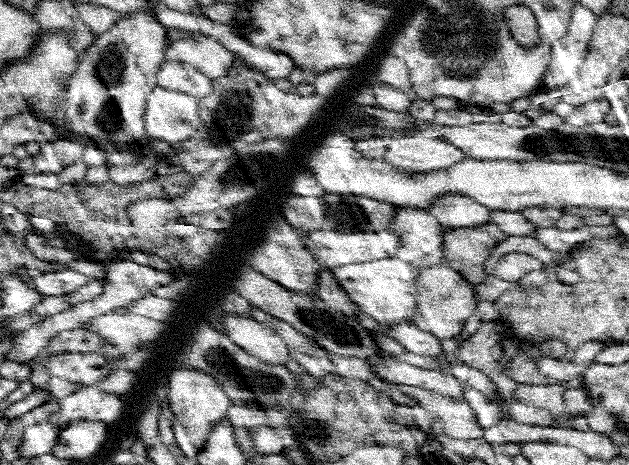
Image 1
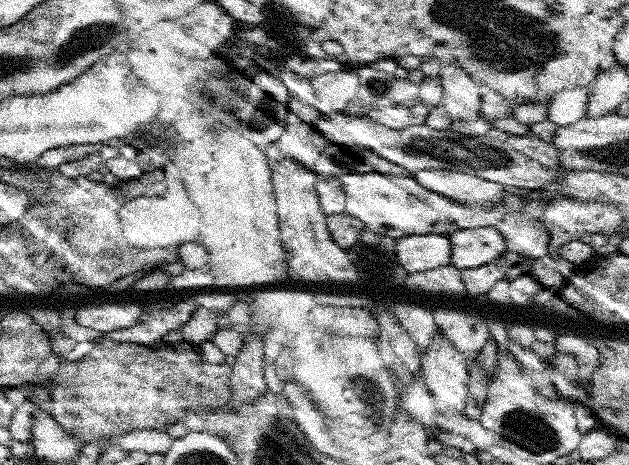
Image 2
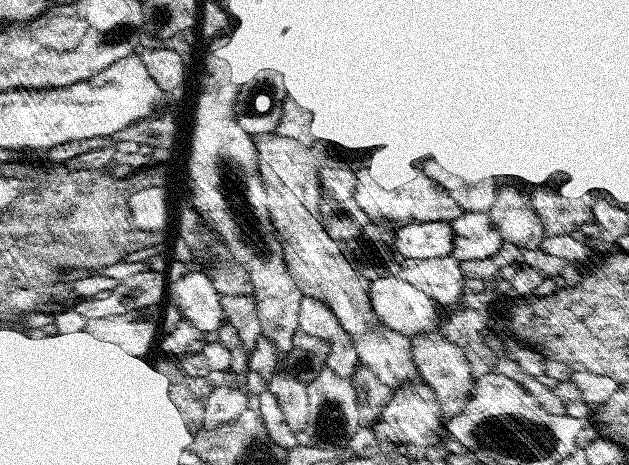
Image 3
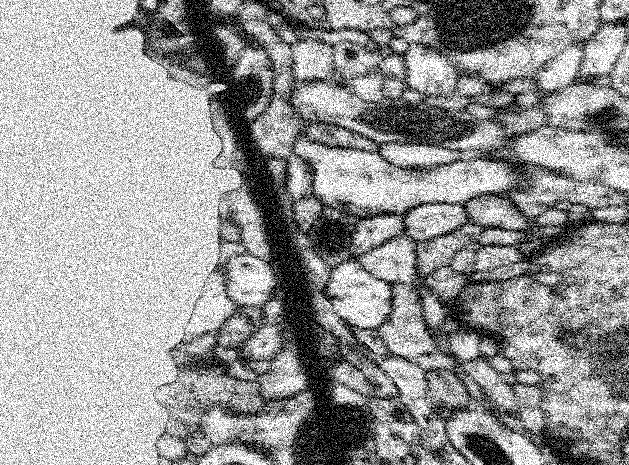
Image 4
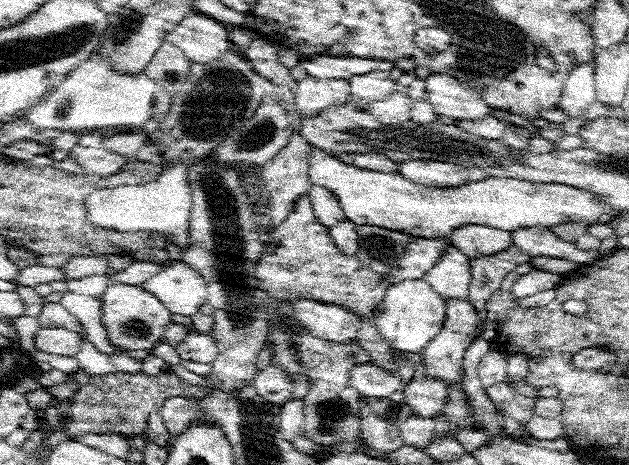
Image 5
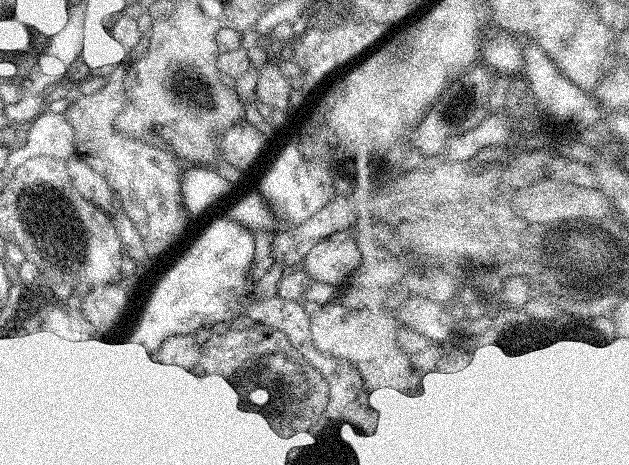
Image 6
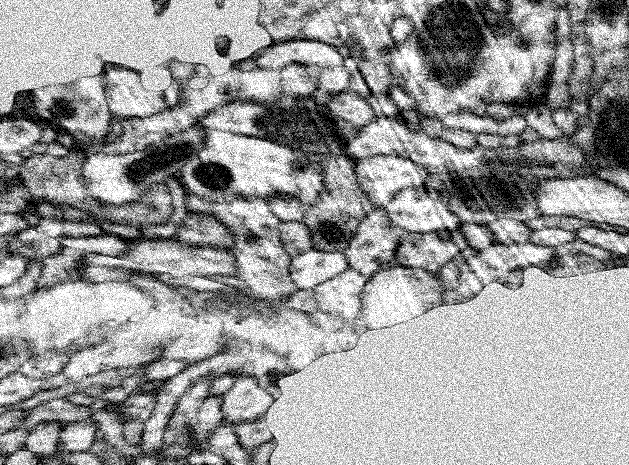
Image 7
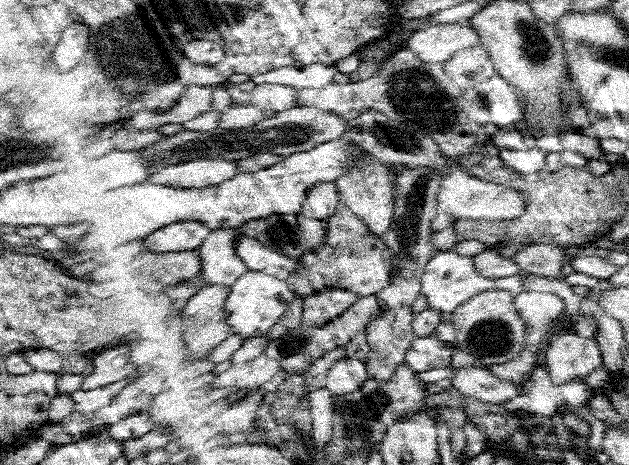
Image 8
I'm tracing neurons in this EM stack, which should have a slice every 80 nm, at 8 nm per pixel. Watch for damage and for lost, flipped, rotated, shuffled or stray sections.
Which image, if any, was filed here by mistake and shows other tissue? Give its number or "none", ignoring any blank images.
6

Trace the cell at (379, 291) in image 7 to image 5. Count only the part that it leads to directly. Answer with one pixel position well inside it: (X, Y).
(446, 354)

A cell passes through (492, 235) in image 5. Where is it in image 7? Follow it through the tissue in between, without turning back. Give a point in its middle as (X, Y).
(417, 211)

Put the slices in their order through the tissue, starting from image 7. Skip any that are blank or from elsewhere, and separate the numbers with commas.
7, 1, 8, 5, 4, 2, 3

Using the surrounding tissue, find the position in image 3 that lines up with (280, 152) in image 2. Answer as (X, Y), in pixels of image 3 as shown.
(266, 143)

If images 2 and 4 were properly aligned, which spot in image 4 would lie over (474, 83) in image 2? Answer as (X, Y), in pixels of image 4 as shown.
(446, 56)

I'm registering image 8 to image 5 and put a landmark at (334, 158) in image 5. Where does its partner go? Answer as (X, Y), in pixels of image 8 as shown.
(298, 154)

